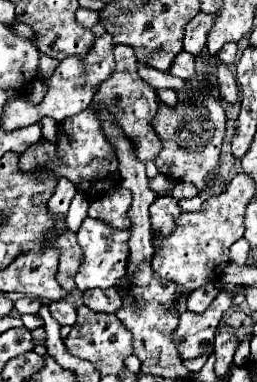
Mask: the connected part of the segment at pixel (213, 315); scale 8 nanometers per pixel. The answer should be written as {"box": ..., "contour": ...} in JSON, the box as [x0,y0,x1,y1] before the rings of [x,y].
{"box":[174,291,232,359],"contour":[[[220,291],[210,307],[200,313],[184,311],[180,315],[180,325],[174,335],[174,343],[182,359],[194,359],[198,355],[210,355],[212,343],[224,313],[232,307],[232,295]]]}

